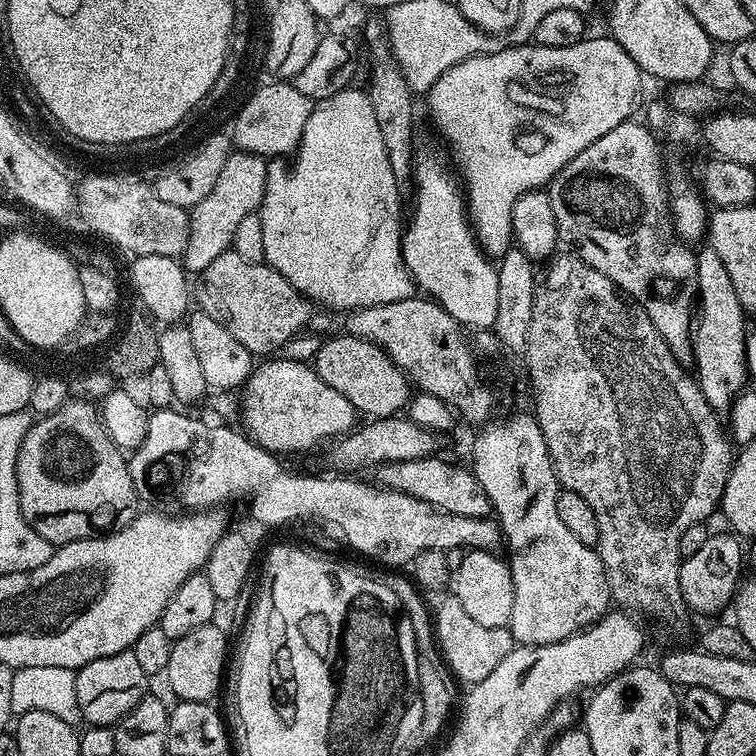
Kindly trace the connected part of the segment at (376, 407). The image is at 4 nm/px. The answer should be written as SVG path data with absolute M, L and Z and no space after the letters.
M347 334L333 335L333 340L325 339L317 350L314 359L314 367L322 381L326 382L331 389L338 390L344 398L356 408L357 413L368 418L392 418L403 413L407 409L410 391L410 381L404 375L404 371L384 353L383 348L379 348L374 342L363 340L360 336L349 336Z

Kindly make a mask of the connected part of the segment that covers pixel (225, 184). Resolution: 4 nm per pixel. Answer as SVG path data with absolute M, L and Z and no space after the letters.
M234 150L230 158L226 158L226 166L222 166L222 174L218 174L218 182L214 182L214 190L210 190L210 194L206 194L206 198L202 198L202 202L198 202L198 206L190 210L188 218L190 234L182 257L185 273L204 272L206 266L210 266L214 258L218 258L218 254L231 249L234 230L238 230L242 218L259 209L266 192L267 177L268 160L263 156Z

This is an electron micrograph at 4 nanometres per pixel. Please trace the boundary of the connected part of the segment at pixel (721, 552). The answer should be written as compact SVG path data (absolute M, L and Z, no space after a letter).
M713 531L706 538L706 542L702 542L700 549L681 559L680 589L685 609L689 613L697 612L700 616L712 616L708 618L719 617L716 615L723 608L725 611L731 605L732 597L736 595L744 552L740 549L741 541L731 531L723 531Z

